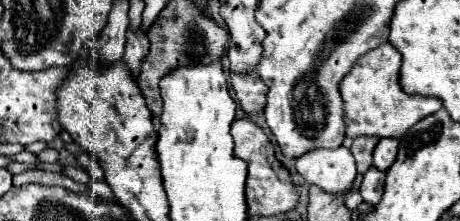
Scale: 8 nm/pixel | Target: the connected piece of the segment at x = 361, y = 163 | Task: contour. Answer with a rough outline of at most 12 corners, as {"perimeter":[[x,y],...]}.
{"perimeter":[[360,136],[350,150],[356,168],[364,174],[372,166],[378,138]]}

